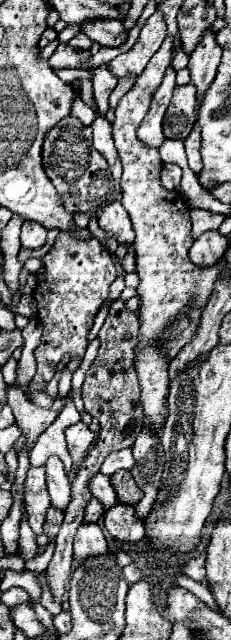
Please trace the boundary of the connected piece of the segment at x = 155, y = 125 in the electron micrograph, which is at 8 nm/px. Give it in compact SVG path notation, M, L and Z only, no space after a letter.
M168 67L168 69L166 69L166 75L164 75L164 79L162 79L162 85L160 85L158 91L154 93L150 111L148 111L148 115L144 117L144 121L140 123L140 129L138 129L138 133L136 133L136 135L140 137L140 141L144 141L144 145L148 145L148 147L158 149L158 147L164 143L162 119L164 119L166 107L168 107L168 103L170 103L172 89L176 87L174 79L176 79L176 71L174 71L172 67Z

